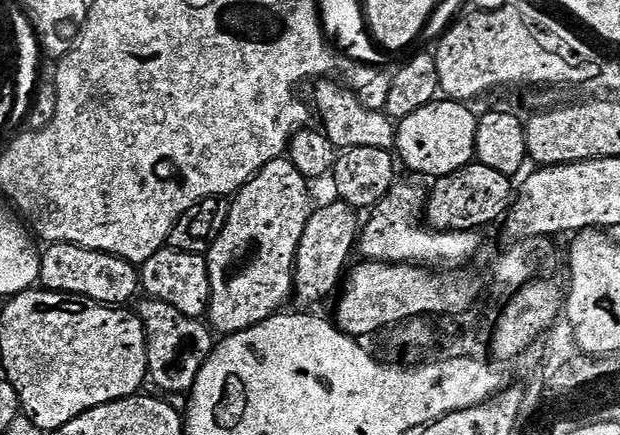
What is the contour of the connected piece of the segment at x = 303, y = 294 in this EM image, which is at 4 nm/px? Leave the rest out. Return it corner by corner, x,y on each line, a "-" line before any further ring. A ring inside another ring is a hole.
341,199
317,206
307,219
302,239
295,253
295,265
292,267
293,294
302,303
314,303
319,298
326,298
337,290
350,253
355,250
359,232
360,220
357,210

